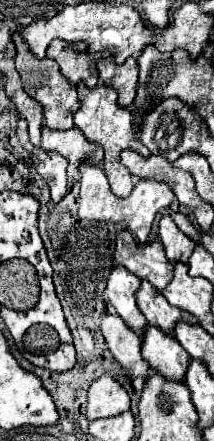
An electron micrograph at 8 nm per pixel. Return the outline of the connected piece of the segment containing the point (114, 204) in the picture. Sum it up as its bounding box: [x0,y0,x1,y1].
[79,165,175,243]

